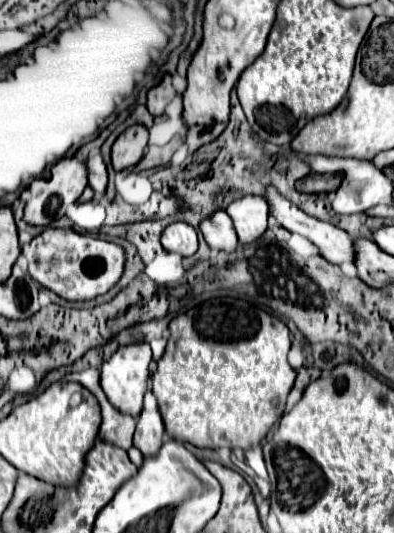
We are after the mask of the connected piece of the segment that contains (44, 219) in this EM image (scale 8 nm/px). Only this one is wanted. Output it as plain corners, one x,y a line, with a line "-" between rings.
75,155
69,159
59,159
45,175
37,177
29,185
31,199
25,205
25,221
31,225
47,227
51,221
65,215
65,209
79,199
79,195
83,193
85,187
87,187
87,165
85,165
85,161
79,161

